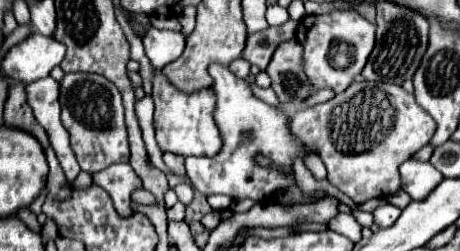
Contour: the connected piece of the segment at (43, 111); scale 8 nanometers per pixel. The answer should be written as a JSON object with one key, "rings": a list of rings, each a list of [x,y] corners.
{"rings":[[[52,76],[36,80],[26,86],[28,104],[34,110],[36,120],[46,128],[50,144],[60,160],[60,166],[66,174],[68,182],[74,182],[74,178],[80,174],[80,166],[74,158],[74,152],[68,142],[68,130],[62,126],[60,118],[60,102],[58,102],[58,80]]]}

